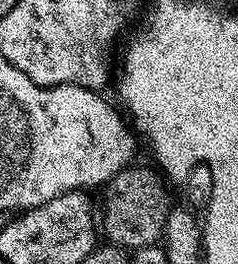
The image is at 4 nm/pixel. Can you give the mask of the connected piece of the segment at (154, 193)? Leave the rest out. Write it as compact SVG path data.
M137 166L123 168L103 188L105 200L99 203L99 227L104 238L106 235L109 238L106 240L115 247L152 247L162 242L165 233L165 223L171 208L168 191L170 188L160 170L152 166Z

